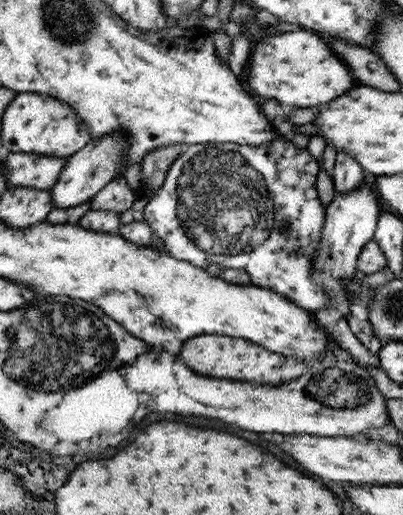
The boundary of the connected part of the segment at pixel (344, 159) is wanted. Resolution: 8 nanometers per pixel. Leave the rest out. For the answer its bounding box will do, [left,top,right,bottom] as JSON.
[332,152,369,194]

